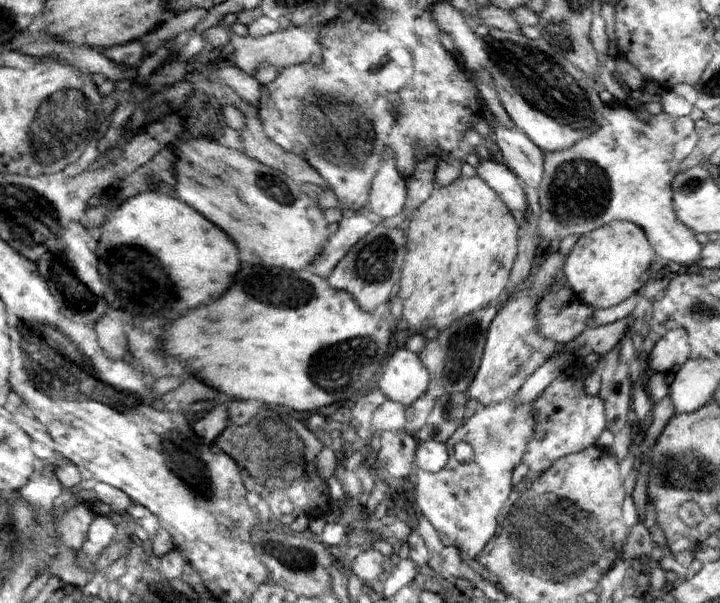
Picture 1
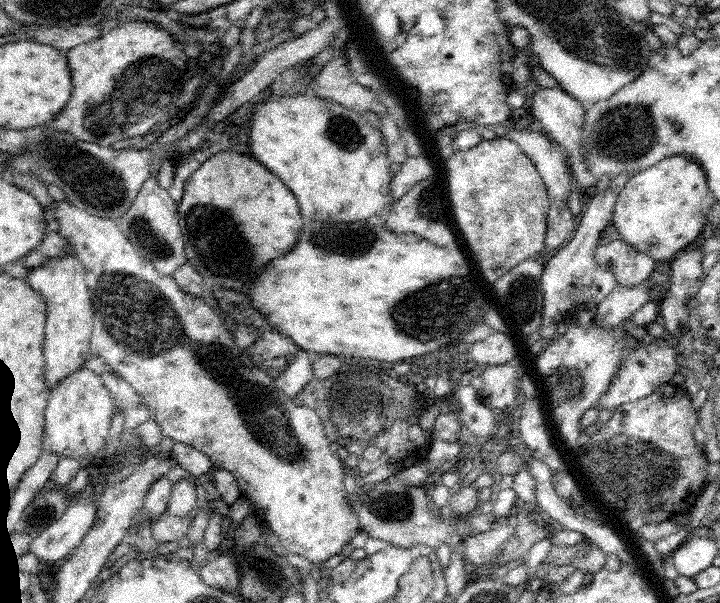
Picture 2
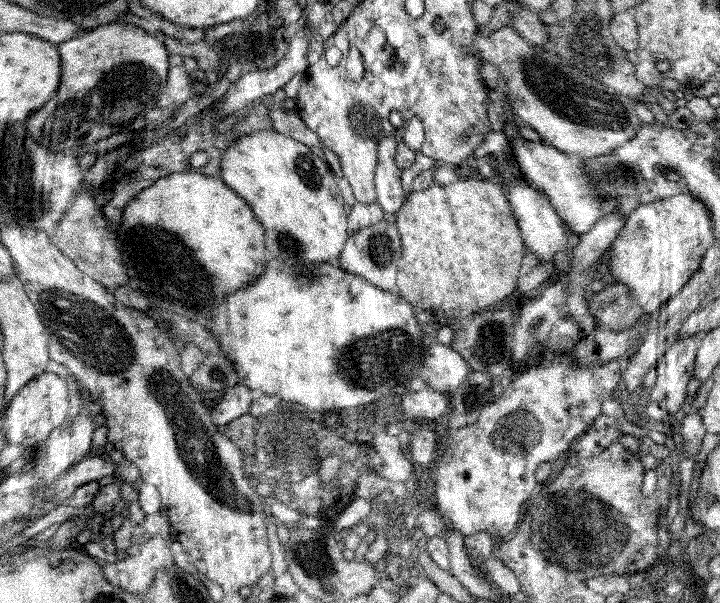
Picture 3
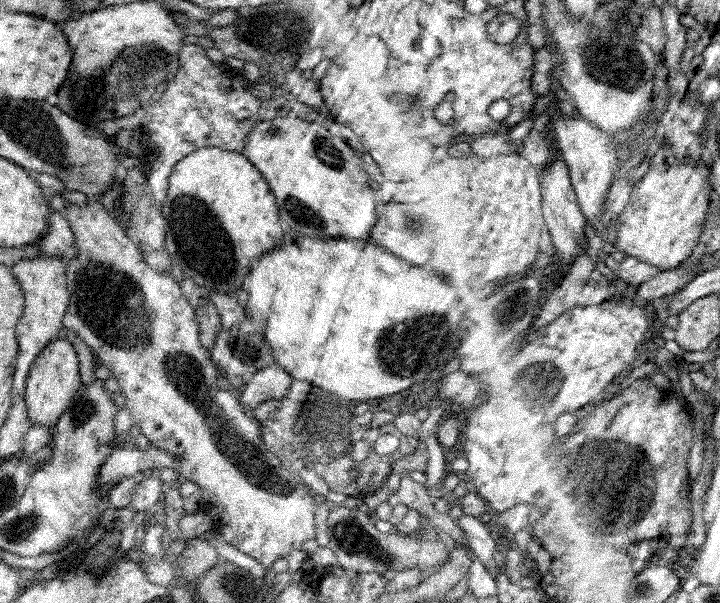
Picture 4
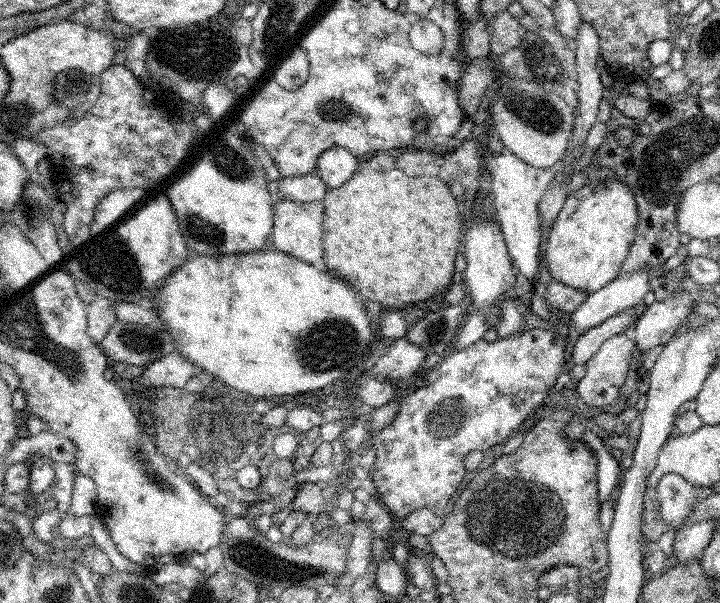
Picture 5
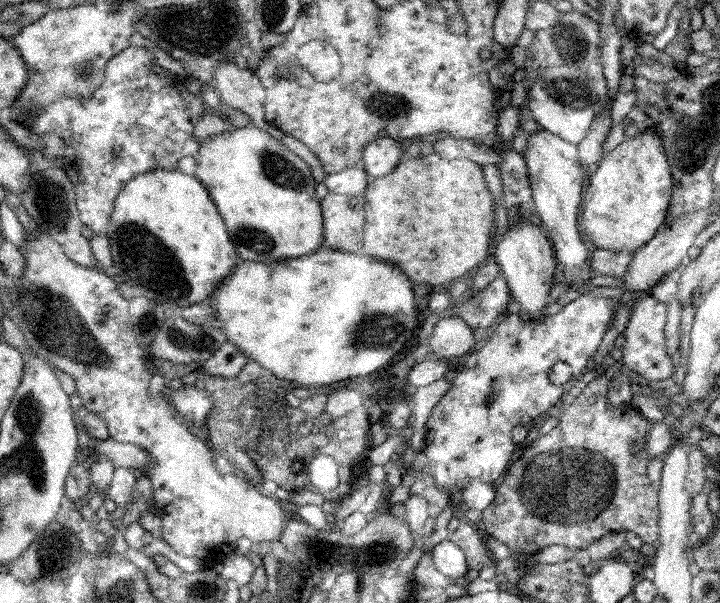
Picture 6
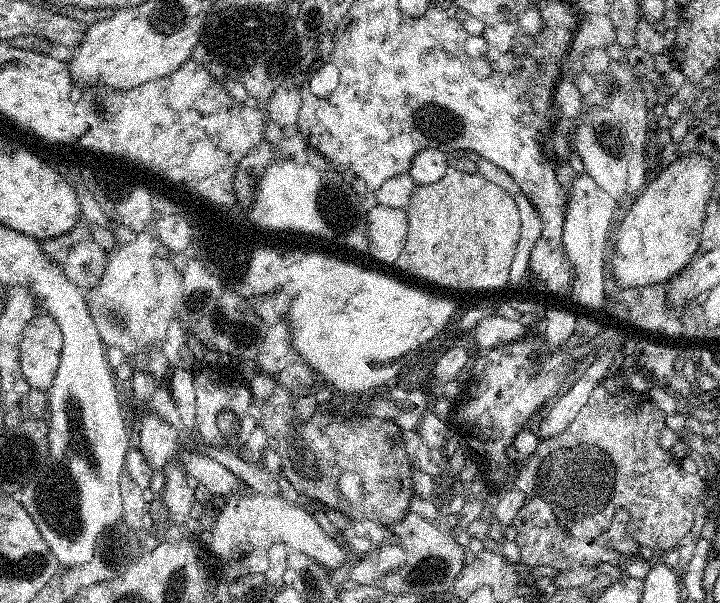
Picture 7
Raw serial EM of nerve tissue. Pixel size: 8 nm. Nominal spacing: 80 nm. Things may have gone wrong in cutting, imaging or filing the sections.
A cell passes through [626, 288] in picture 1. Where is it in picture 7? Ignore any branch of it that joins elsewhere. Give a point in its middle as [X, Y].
[661, 236]

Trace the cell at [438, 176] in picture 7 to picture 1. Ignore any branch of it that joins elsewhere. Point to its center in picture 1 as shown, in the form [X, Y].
[388, 194]

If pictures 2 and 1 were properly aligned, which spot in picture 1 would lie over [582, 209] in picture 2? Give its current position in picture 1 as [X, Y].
[541, 256]

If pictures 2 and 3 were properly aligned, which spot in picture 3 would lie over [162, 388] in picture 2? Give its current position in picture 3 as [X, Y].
[115, 403]

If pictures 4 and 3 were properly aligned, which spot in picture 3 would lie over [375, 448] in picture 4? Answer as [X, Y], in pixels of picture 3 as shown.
[345, 466]

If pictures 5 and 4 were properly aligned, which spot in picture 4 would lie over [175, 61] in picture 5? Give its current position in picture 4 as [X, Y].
[254, 39]

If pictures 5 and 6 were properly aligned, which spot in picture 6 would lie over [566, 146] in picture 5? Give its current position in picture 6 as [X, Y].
[596, 116]

